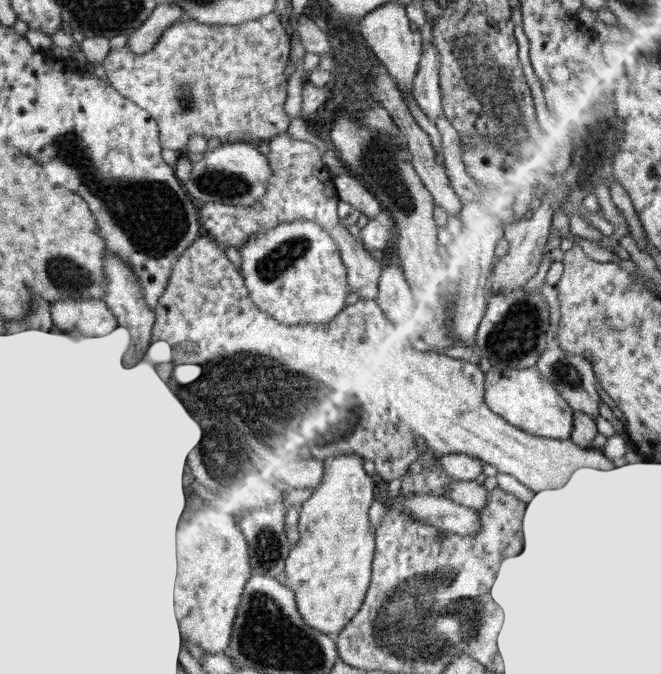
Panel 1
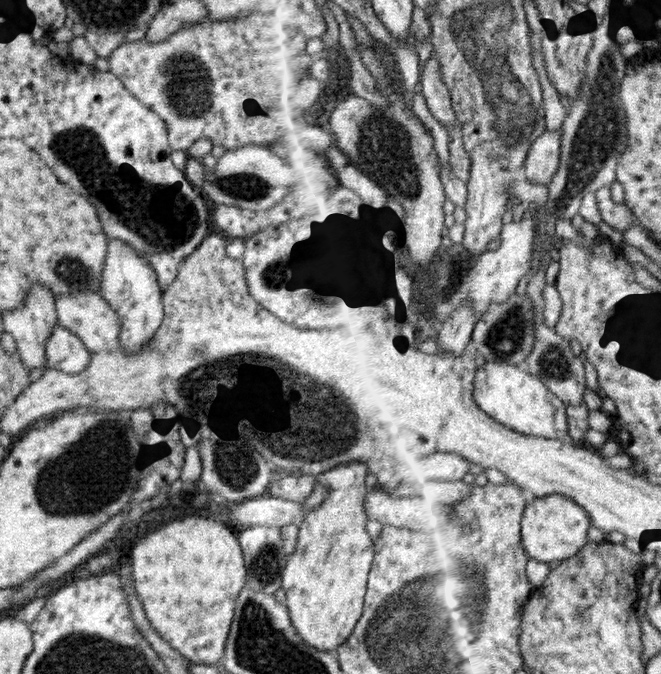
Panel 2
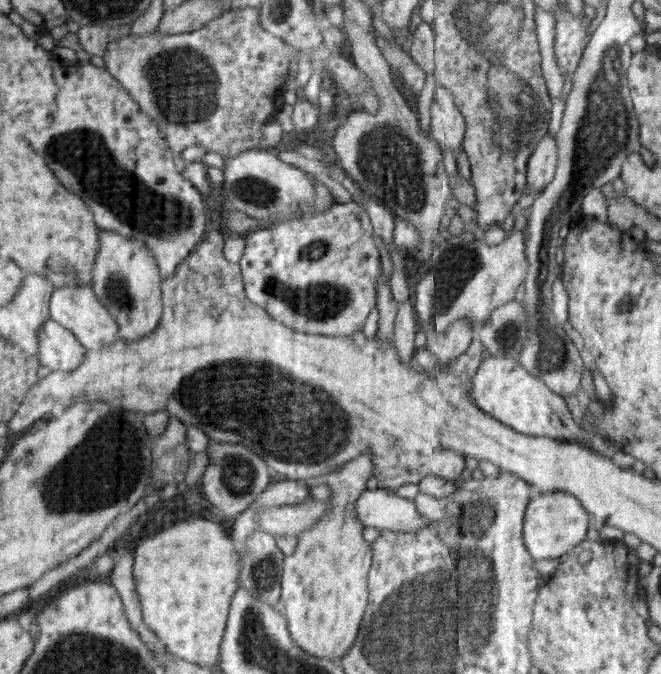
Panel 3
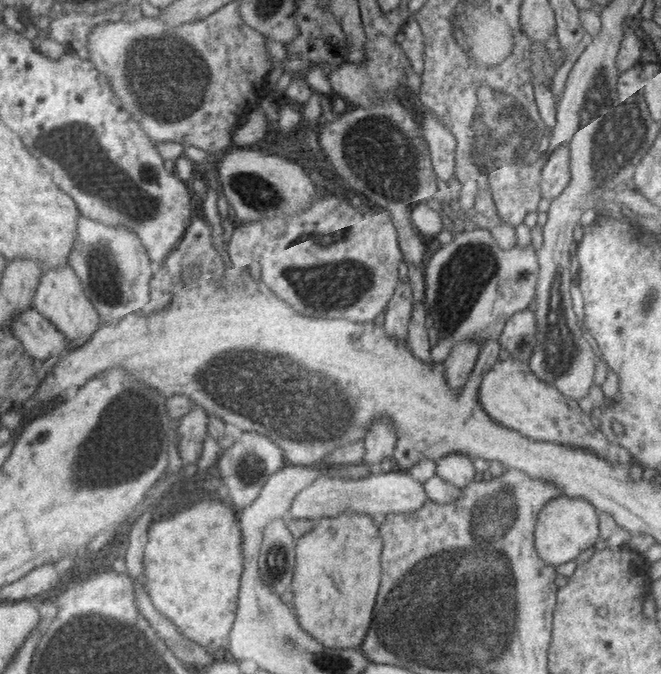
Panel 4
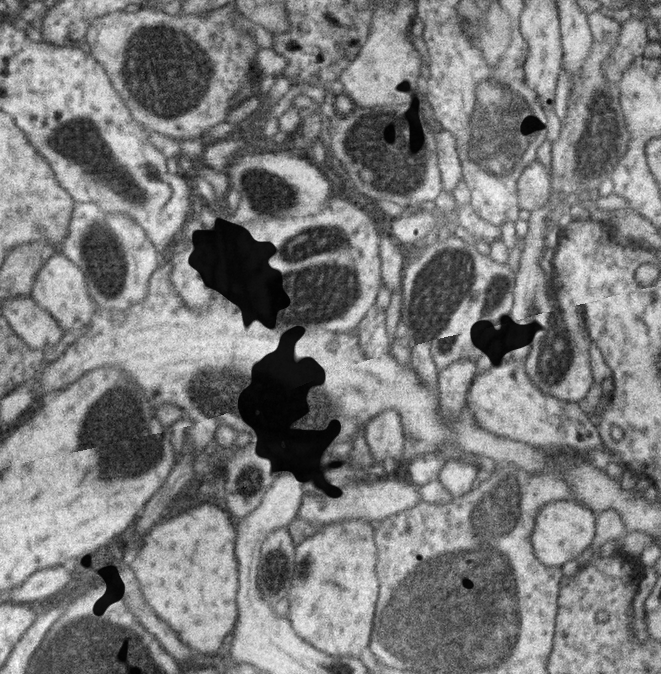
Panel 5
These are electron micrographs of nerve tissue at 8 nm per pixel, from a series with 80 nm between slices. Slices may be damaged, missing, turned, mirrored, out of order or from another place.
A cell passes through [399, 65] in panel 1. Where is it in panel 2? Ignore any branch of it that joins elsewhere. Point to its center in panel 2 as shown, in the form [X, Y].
[394, 6]

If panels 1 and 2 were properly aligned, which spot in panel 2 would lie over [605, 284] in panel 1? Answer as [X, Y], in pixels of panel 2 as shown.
[598, 282]

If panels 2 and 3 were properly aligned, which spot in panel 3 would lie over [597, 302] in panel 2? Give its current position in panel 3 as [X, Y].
[598, 298]

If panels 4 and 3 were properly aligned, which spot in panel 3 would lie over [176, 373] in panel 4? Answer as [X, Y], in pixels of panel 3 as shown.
[164, 390]

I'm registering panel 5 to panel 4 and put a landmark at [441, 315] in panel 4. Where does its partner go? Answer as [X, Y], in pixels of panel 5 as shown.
[417, 323]

